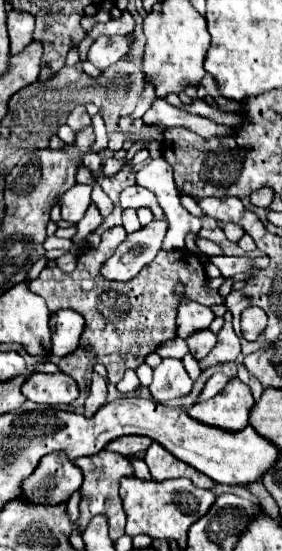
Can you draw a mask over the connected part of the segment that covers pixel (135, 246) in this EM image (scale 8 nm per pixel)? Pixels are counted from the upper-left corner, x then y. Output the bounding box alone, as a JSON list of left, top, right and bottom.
[102,220,168,280]

